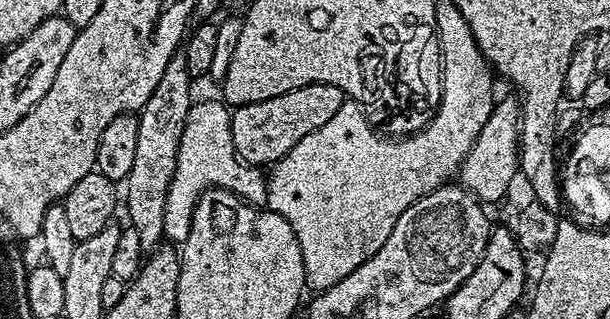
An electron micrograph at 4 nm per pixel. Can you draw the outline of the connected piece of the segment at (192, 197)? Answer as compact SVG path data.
M218 97L215 98L207 98L204 102L196 101L185 120L185 132L181 132L177 168L173 172L173 180L169 184L169 196L165 200L165 228L163 233L166 241L171 244L182 244L189 236L195 205L206 190L232 190L243 201L252 204L263 204L267 200L267 174L258 166L248 166L240 158L237 148L233 148L231 110L226 102Z

